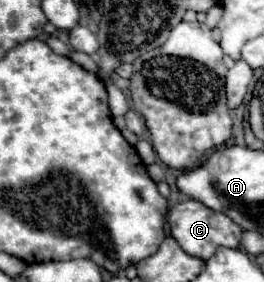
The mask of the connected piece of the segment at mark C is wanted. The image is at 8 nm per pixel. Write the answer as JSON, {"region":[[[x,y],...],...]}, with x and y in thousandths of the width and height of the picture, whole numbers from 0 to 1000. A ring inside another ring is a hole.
{"region":[[[739,706],[670,720],[663,734],[648,734],[633,777],[640,777],[640,805],[648,805],[648,840],[678,862],[678,876],[701,897],[754,911],[769,926],[784,926],[830,869],[845,869],[845,876],[905,876],[913,869],[920,812],[898,791],[875,791],[875,777],[860,777],[860,762],[799,748],[792,734],[777,734],[769,720],[754,720]]]}

